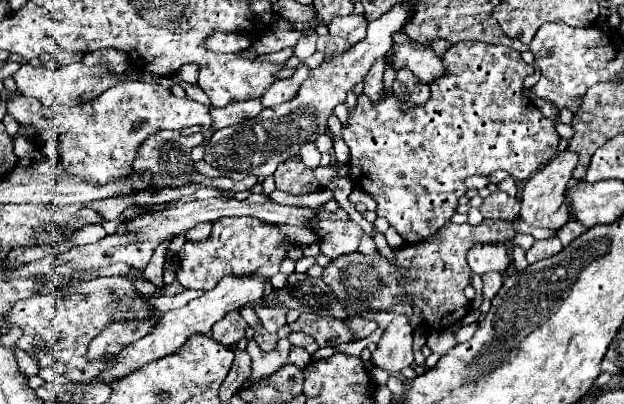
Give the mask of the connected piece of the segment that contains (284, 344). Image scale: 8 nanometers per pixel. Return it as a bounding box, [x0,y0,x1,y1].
[241,338,291,388]

